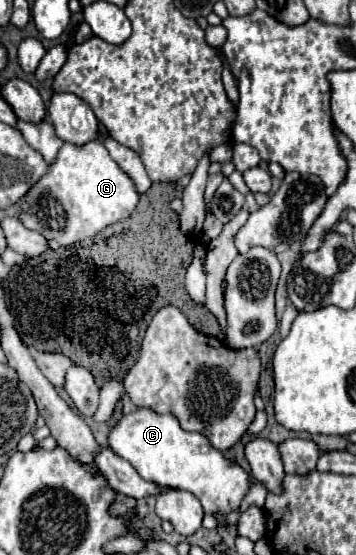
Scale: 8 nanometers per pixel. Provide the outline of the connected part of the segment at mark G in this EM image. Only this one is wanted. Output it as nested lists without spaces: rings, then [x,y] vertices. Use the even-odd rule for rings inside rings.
[[[88,142],[84,146],[74,146],[74,144],[64,144],[54,160],[54,164],[48,168],[48,172],[28,190],[20,204],[20,216],[18,220],[36,232],[42,232],[46,240],[56,240],[60,246],[72,246],[84,238],[94,238],[98,232],[104,228],[124,222],[136,208],[138,204],[138,192],[134,188],[134,182],[118,168],[118,164],[110,158],[102,142]],[[56,204],[64,208],[60,216],[56,216]]]

